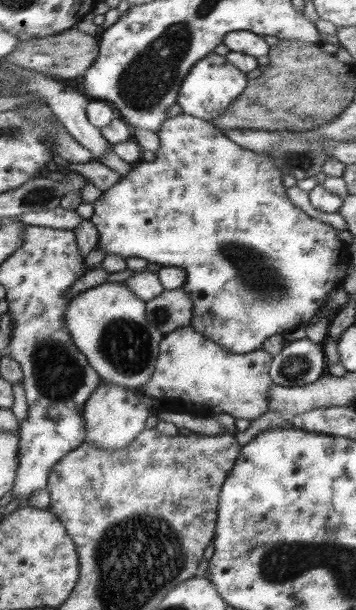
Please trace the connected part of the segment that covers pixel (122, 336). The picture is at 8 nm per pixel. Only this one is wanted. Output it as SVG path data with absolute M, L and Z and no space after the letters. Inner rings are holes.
M122 282L99 284L72 297L63 308L64 328L73 345L86 358L87 364L99 376L101 382L109 382L128 390L136 390L145 386L154 373L158 357L158 342L163 336L146 320L145 302L135 297Z

